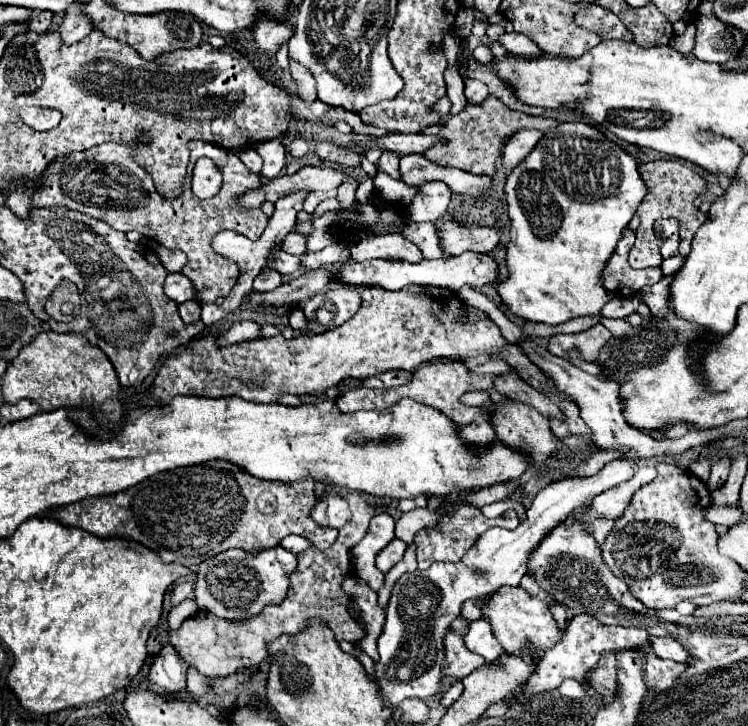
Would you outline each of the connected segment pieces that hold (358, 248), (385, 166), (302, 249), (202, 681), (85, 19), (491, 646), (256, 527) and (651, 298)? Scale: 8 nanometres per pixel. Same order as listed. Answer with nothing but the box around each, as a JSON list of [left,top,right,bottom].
[[350,235,422,263],[378,151,400,179],[282,231,306,255],[188,667,206,699],[60,1,94,45],[464,619,502,661],[50,461,338,567],[640,277,672,321]]

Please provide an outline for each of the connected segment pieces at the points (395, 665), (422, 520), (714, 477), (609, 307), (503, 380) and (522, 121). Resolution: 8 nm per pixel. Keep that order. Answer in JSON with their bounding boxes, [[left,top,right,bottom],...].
[[374,459,638,707],[396,509,438,543],[706,459,730,491],[602,297,640,319],[496,373,564,421],[424,95,558,175]]

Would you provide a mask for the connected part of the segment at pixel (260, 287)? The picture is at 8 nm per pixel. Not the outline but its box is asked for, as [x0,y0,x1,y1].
[254,269,282,291]

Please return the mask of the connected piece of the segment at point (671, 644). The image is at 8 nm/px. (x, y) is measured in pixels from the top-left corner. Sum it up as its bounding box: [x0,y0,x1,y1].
[654,637,692,663]

